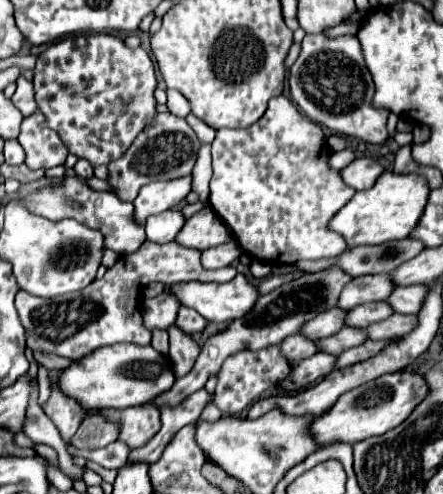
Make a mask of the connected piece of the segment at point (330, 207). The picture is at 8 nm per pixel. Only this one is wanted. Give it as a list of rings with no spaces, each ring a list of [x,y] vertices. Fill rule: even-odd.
[[[277,95],[269,101],[269,109],[259,123],[253,123],[245,129],[217,131],[213,141],[213,179],[209,205],[231,227],[239,247],[251,259],[293,265],[297,261],[339,257],[349,249],[339,233],[327,229],[327,223],[351,201],[355,189],[343,183],[339,171],[329,165],[329,157],[331,151],[325,147],[323,127],[301,115],[289,97]]]

